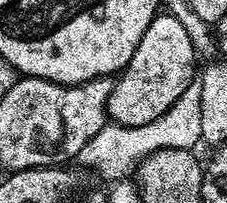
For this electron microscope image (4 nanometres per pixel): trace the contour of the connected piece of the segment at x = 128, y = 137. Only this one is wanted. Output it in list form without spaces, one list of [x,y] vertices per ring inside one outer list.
[[[194,79],[187,89],[174,101],[163,115],[157,119],[139,126],[123,126],[116,123],[107,123],[99,133],[92,136],[82,147],[76,164],[80,167],[89,167],[101,172],[106,182],[126,180],[142,159],[149,157],[157,150],[188,149],[199,145],[202,135],[202,85],[200,80]]]

